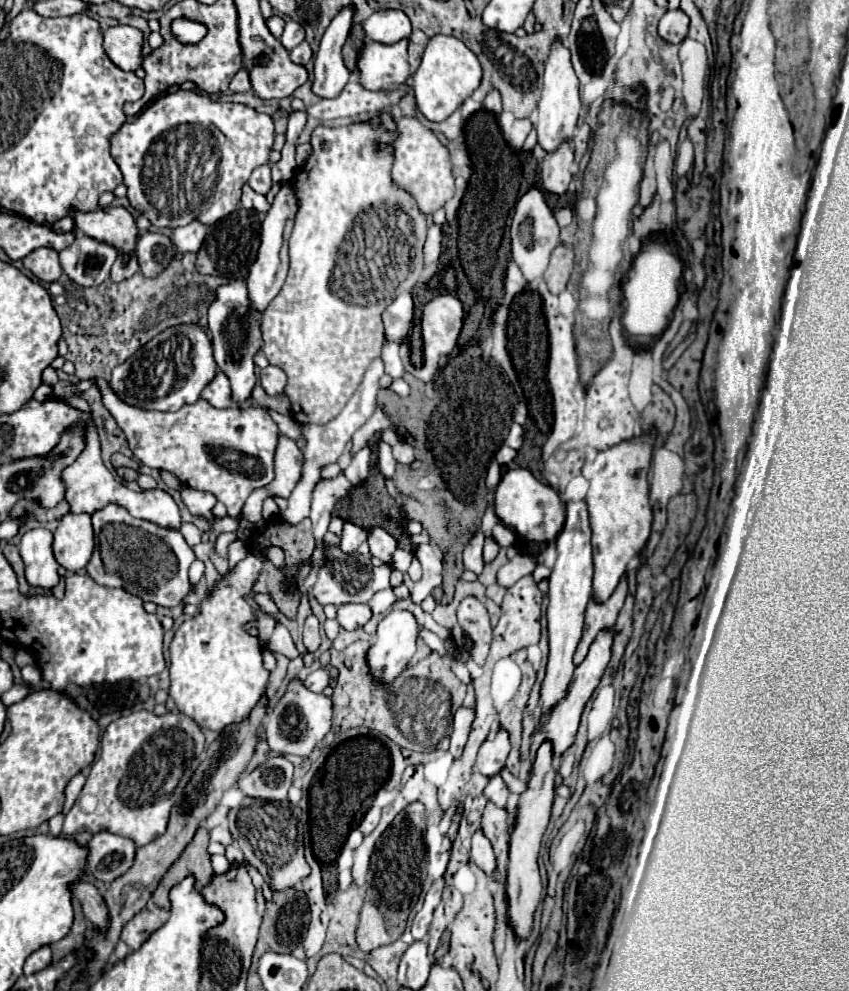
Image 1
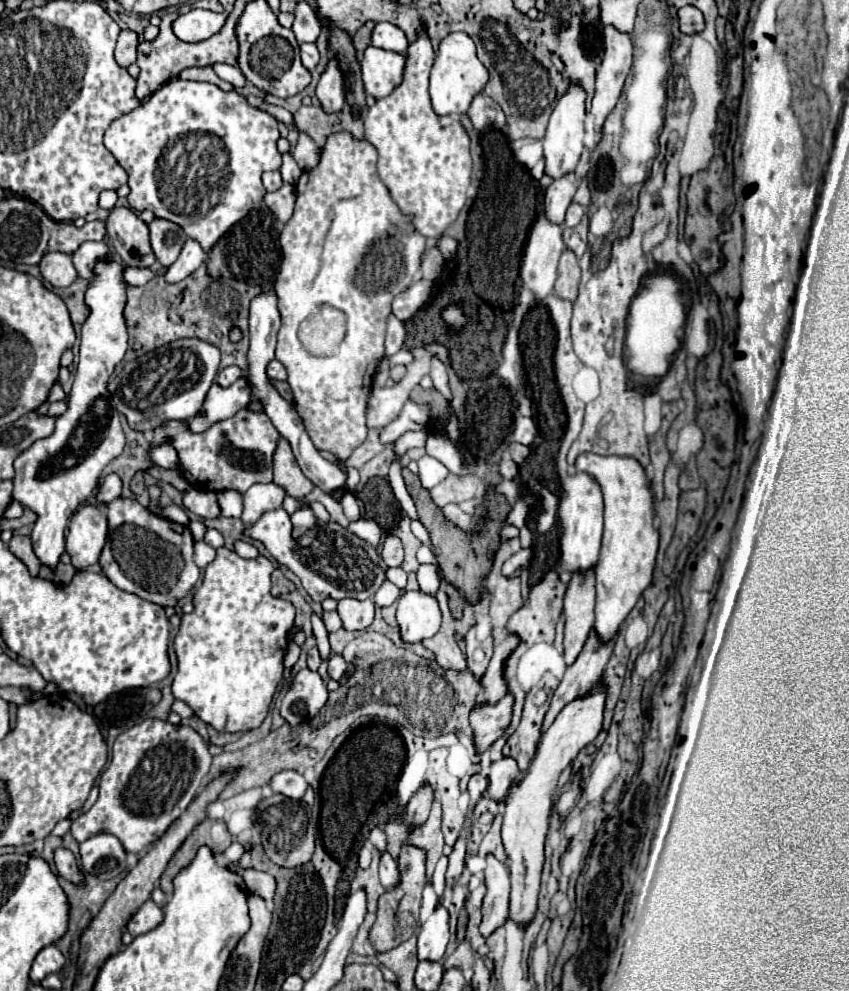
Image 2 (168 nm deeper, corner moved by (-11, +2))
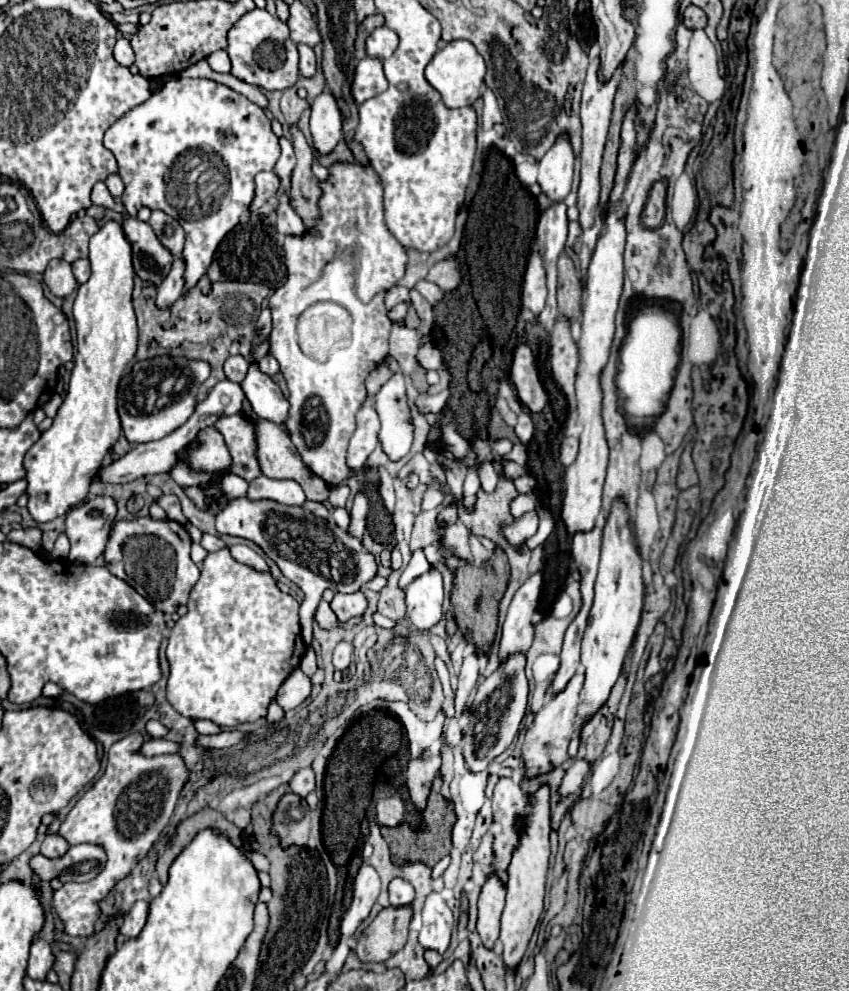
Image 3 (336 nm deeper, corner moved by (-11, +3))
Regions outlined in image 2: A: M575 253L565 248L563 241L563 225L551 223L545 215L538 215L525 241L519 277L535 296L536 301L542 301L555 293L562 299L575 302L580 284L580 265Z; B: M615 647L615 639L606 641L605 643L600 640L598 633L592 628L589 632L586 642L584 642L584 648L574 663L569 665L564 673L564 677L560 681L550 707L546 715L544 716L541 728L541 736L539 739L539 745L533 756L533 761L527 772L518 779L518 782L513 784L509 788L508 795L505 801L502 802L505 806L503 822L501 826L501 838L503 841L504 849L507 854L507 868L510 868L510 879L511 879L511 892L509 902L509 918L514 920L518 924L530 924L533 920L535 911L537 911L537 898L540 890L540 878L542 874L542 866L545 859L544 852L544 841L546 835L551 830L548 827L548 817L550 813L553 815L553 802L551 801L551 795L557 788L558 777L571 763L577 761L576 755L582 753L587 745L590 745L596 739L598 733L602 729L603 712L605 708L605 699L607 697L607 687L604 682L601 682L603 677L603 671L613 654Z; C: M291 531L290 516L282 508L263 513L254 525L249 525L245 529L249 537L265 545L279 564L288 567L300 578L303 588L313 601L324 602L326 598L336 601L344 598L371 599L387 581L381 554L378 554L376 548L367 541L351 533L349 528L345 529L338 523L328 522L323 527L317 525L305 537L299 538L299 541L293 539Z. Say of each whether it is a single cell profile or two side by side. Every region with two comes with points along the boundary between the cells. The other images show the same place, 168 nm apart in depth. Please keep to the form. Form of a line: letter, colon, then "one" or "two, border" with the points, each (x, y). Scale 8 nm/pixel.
A: two, border (565, 248), (558, 259), (556, 278), (552, 289), (554, 292)
B: two, border (600, 681), (583, 695), (576, 696), (570, 700), (559, 711), (547, 729), (541, 732)
C: one

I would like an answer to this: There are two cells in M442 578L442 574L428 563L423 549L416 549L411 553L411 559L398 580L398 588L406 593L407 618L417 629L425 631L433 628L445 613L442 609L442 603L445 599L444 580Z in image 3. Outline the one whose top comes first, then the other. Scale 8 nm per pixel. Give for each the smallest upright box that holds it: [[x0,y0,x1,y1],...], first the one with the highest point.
[[398,549,431,591],[405,565,445,631]]

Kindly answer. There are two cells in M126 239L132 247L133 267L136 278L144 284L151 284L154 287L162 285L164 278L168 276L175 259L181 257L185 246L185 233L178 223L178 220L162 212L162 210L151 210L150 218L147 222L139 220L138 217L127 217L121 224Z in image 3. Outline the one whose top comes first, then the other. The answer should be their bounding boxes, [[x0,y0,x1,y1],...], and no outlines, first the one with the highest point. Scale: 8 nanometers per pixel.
[[148,210,185,259],[121,217,175,287]]

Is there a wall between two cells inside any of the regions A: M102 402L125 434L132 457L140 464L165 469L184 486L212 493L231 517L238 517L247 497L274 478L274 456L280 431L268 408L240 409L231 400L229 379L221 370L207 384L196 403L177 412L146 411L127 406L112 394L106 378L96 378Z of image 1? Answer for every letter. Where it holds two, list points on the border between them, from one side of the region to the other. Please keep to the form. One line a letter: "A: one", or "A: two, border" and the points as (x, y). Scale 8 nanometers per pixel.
A: two, border (201, 398), (204, 398), (216, 408), (232, 406)

